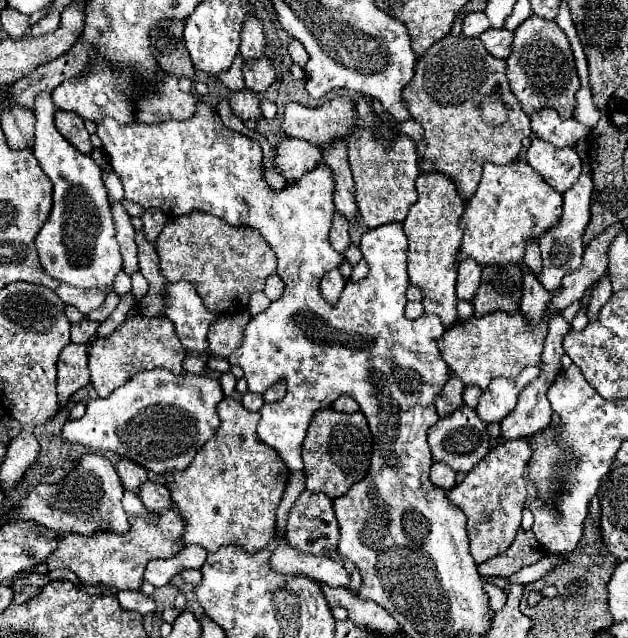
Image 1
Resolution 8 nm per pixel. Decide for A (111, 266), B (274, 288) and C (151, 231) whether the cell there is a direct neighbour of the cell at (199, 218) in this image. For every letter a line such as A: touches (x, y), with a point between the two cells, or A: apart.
A: apart
B: touches (267, 279)
C: touches (161, 231)

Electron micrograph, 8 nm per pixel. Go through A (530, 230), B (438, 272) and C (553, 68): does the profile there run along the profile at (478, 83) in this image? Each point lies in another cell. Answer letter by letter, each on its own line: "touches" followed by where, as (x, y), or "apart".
A: touches (482, 172)
B: touches (453, 184)
C: touches (512, 92)

